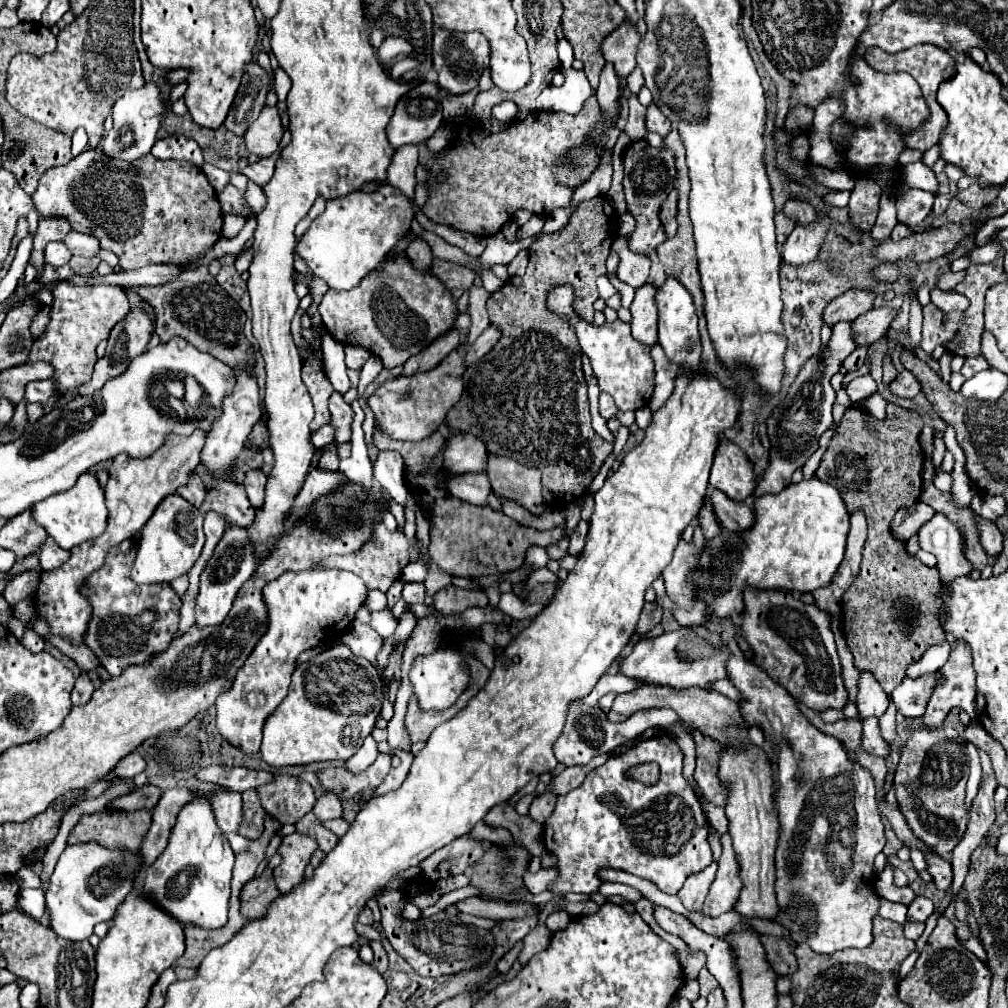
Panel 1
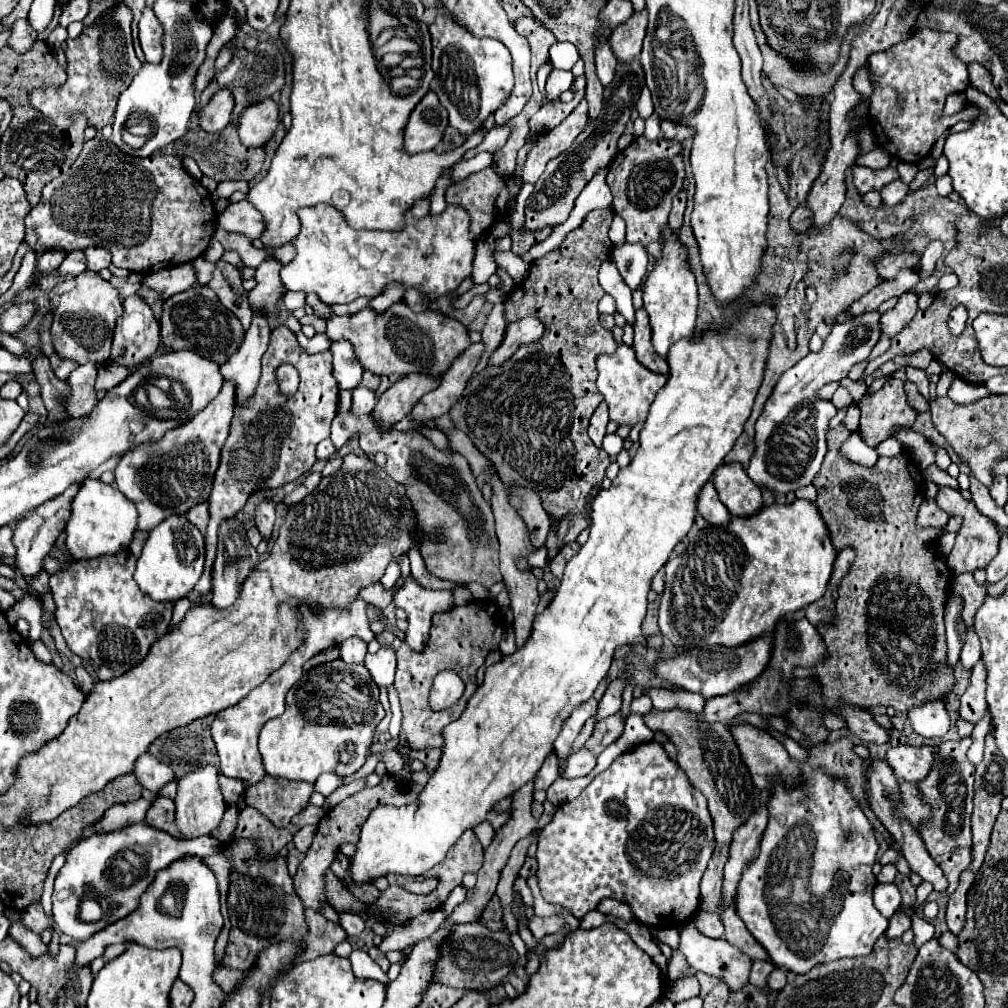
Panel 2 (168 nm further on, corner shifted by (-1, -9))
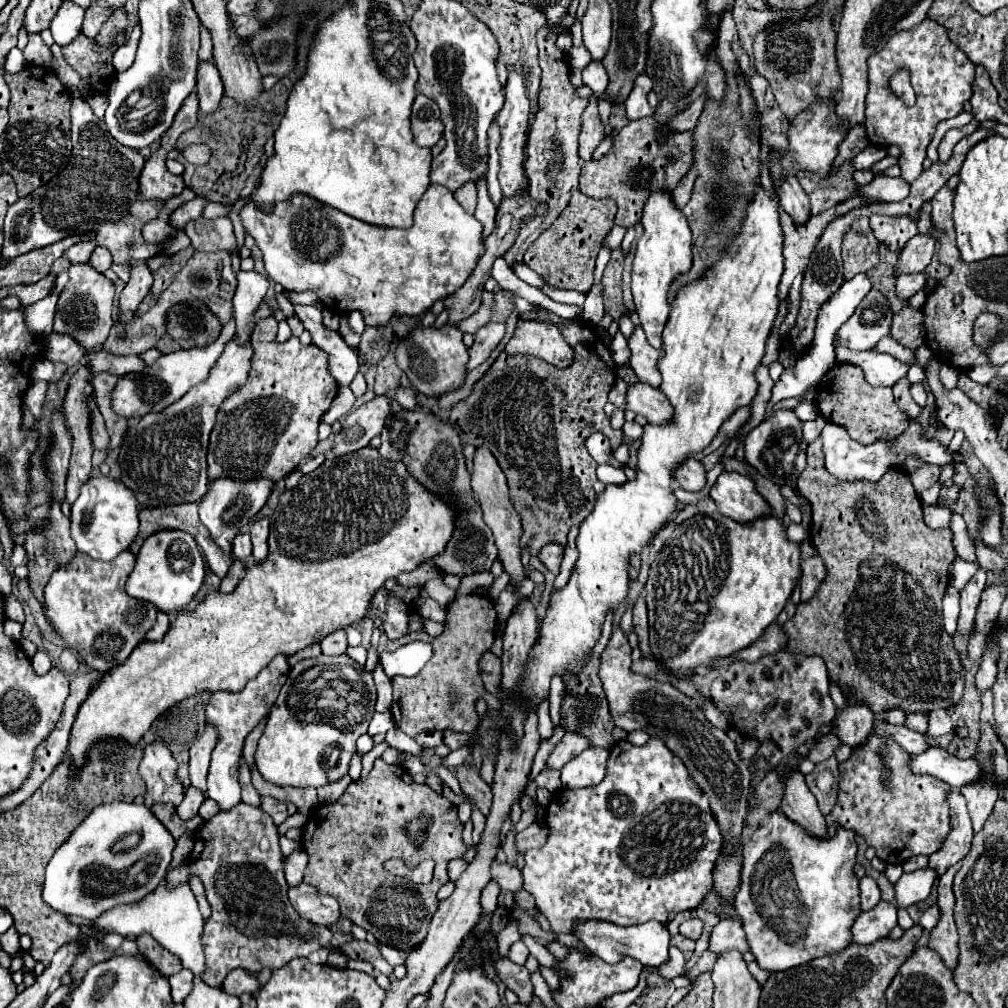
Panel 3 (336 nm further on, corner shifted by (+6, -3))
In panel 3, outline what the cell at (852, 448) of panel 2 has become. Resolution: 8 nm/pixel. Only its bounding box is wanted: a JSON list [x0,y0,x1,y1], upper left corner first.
[820,420,956,482]

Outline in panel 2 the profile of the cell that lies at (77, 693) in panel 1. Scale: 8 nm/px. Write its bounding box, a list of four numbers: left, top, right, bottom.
[75,666,93,694]

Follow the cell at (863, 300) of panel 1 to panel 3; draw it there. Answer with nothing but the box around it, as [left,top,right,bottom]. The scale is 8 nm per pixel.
[894,236,934,278]

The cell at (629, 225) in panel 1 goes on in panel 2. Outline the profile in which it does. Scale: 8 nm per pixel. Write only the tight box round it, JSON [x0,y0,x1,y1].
[609,216,625,246]

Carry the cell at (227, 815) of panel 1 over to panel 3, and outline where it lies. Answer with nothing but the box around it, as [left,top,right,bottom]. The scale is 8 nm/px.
[188,724,216,794]

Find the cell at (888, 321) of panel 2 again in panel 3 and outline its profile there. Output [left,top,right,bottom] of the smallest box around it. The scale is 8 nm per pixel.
[896,274,926,300]

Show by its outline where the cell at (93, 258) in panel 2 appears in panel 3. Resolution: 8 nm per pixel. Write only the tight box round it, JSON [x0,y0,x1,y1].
[88,246,112,272]

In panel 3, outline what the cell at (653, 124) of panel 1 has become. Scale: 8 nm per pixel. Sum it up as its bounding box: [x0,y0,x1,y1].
[668,96,704,132]

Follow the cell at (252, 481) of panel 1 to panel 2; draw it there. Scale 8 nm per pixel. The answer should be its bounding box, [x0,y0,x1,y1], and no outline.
[255,500,275,542]

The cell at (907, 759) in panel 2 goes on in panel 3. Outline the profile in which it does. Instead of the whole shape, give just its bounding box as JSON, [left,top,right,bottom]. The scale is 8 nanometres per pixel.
[910,746,980,790]

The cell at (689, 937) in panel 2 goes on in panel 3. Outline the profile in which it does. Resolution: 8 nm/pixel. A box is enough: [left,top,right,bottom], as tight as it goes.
[708,918,748,954]

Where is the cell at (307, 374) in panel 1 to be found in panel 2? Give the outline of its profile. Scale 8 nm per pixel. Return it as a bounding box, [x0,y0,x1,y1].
[193,326,337,604]

